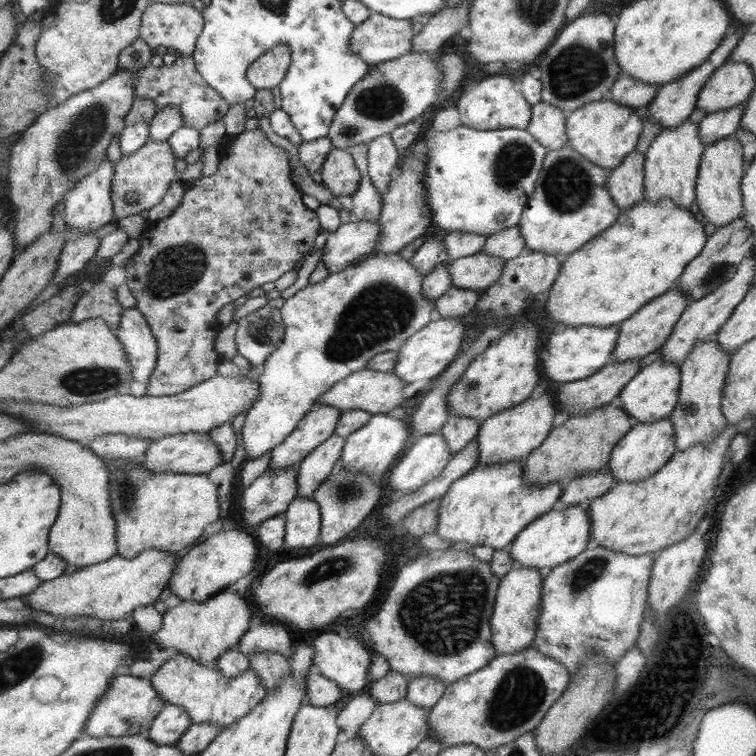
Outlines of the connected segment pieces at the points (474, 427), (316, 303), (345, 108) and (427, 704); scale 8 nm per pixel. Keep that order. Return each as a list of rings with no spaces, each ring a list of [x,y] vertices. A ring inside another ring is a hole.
[[[450,414],[439,433],[454,455],[460,452],[473,438],[477,438],[481,423],[469,416]]]
[[[391,252],[390,254],[371,254],[368,257],[358,260],[354,264],[346,267],[346,270],[340,272],[330,273],[324,281],[309,284],[306,288],[302,288],[292,296],[285,300],[282,308],[280,309],[283,323],[285,324],[283,337],[279,347],[263,362],[260,368],[260,396],[256,399],[256,402],[252,405],[252,408],[247,410],[245,423],[241,429],[242,432],[242,444],[249,459],[256,458],[258,456],[264,456],[267,452],[270,452],[275,446],[278,446],[293,430],[298,426],[302,417],[310,412],[310,409],[315,405],[317,398],[323,395],[326,390],[336,384],[339,380],[346,378],[353,372],[366,368],[366,363],[377,354],[381,352],[397,351],[404,343],[406,339],[418,332],[422,327],[425,327],[430,321],[438,320],[442,316],[436,309],[434,300],[429,300],[423,295],[423,280],[425,275],[422,274],[418,268],[416,268],[412,262],[402,258],[398,252]]]
[[[414,51],[370,66],[368,74],[354,85],[336,111],[327,137],[334,147],[345,149],[358,144],[369,144],[379,136],[389,135],[399,126],[421,118],[428,107],[436,108],[442,104],[439,85],[442,77],[444,73],[433,54]]]
[[[417,676],[410,679],[405,696],[412,704],[420,708],[431,708],[442,698],[448,683],[431,676]]]

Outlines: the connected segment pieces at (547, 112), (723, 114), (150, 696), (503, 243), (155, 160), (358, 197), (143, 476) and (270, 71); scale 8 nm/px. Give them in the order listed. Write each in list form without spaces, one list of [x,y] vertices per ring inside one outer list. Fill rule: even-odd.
[[[544,102],[531,105],[531,119],[525,128],[542,146],[560,150],[567,146],[567,113]]]
[[[737,104],[728,110],[708,113],[699,122],[699,137],[706,147],[725,136],[733,135],[739,130],[739,122],[745,104]]]
[[[121,675],[114,677],[107,688],[107,693],[101,696],[99,703],[88,715],[85,735],[90,737],[108,736],[147,736],[152,721],[166,705],[150,680],[138,676]]]
[[[511,226],[487,237],[481,252],[504,260],[516,258],[525,247],[524,237],[517,226]]]
[[[149,140],[142,148],[130,154],[121,155],[114,166],[114,178],[111,182],[113,218],[118,222],[125,216],[140,214],[162,202],[172,180],[176,180],[176,157],[167,140]]]
[[[367,175],[361,176],[356,192],[350,196],[346,203],[354,220],[379,220],[382,196]]]
[[[121,458],[105,462],[109,472],[110,509],[116,526],[117,555],[134,558],[146,549],[178,553],[195,543],[206,526],[219,519],[218,485],[212,483],[206,474],[151,472],[141,462],[129,462]]]
[[[278,45],[272,48],[272,51],[266,51],[252,63],[246,78],[255,91],[271,90],[279,86],[289,69],[291,54],[288,45]]]

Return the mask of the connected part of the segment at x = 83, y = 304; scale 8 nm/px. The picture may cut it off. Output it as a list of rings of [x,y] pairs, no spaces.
[[[100,280],[77,300],[71,322],[100,317],[111,331],[115,331],[119,327],[123,310],[118,304],[117,288],[106,284],[106,280]]]

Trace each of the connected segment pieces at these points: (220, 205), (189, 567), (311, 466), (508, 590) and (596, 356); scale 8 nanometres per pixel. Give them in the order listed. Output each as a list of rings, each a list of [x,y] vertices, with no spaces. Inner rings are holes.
[[[261,129],[242,131],[234,137],[231,145],[221,146],[221,150],[218,169],[216,169],[214,175],[201,177],[194,181],[193,186],[185,189],[182,202],[166,219],[155,222],[146,221],[145,228],[138,238],[140,249],[132,259],[128,259],[128,262],[126,262],[126,285],[131,288],[136,299],[136,309],[146,317],[157,342],[157,363],[147,382],[148,387],[145,394],[148,396],[172,396],[179,392],[184,392],[195,384],[200,384],[203,380],[213,379],[214,376],[218,375],[217,366],[221,359],[214,347],[218,334],[218,330],[214,330],[214,328],[222,326],[216,318],[218,312],[222,307],[234,302],[234,300],[238,300],[240,296],[248,294],[254,288],[258,288],[258,286],[262,286],[266,282],[274,282],[285,272],[293,270],[308,253],[314,250],[314,240],[316,240],[318,234],[323,232],[317,214],[303,203],[303,194],[293,183],[288,152],[268,141]]]
[[[241,527],[228,532],[222,530],[209,536],[202,544],[194,546],[177,562],[178,566],[172,572],[168,587],[182,601],[205,602],[217,592],[244,578],[254,568],[256,552],[256,540]]]
[[[333,434],[322,444],[314,447],[312,452],[298,464],[298,497],[312,497],[319,484],[329,478],[333,466],[341,458],[344,443],[344,436]]]
[[[516,565],[499,580],[494,610],[489,622],[492,629],[491,641],[496,647],[496,655],[512,655],[532,646],[540,615],[545,574],[546,572],[540,572],[538,569]]]
[[[618,325],[564,327],[564,330],[560,330],[558,334],[551,334],[548,338],[545,348],[548,358],[542,362],[542,370],[554,382],[574,382],[592,376],[610,363],[618,335]]]

